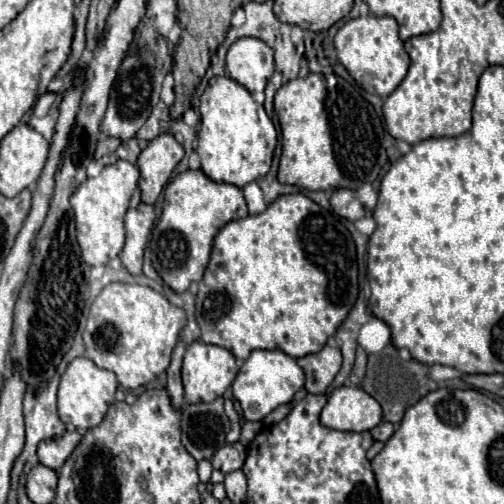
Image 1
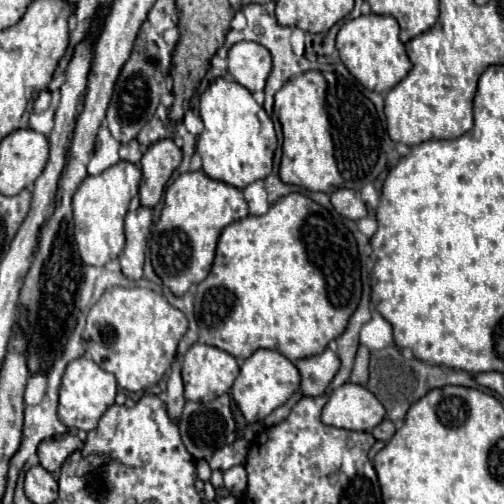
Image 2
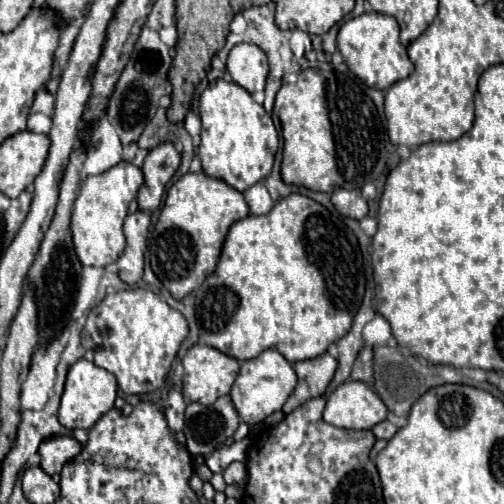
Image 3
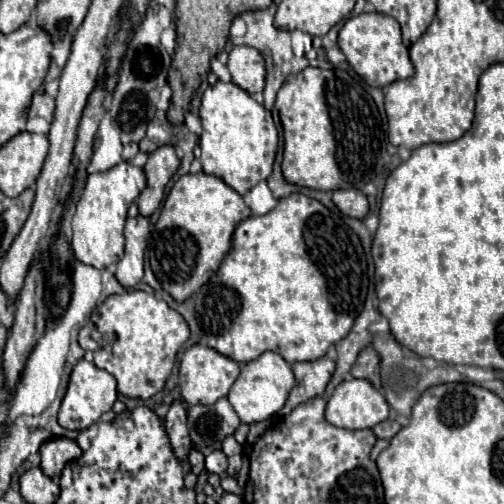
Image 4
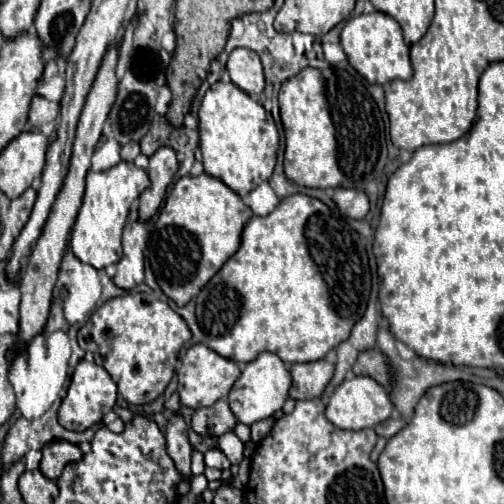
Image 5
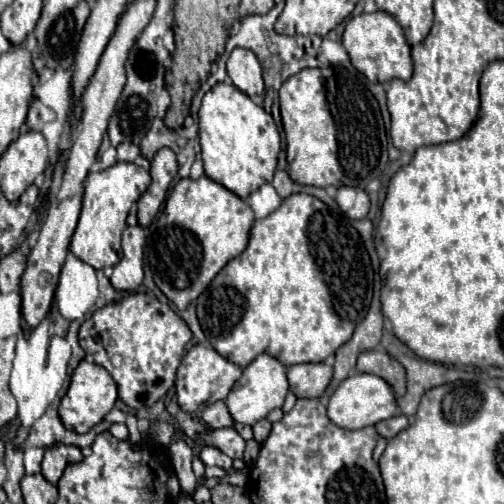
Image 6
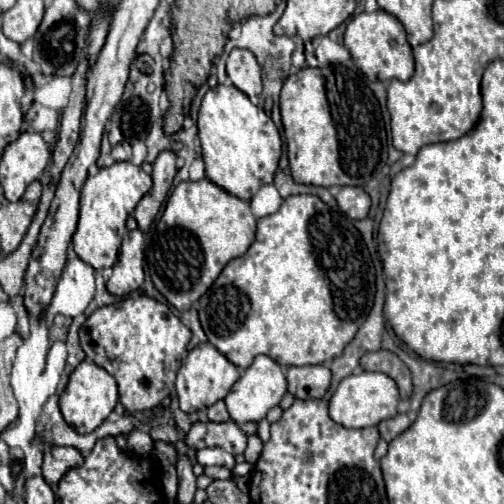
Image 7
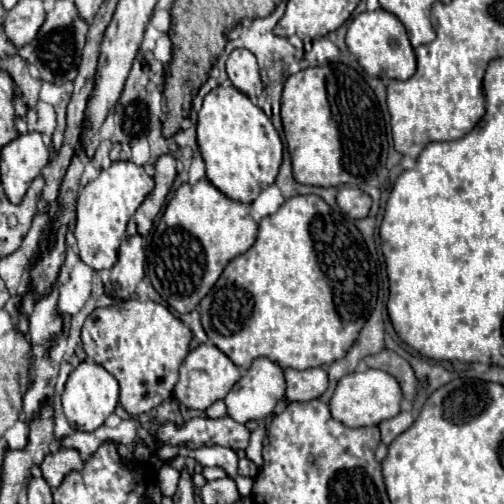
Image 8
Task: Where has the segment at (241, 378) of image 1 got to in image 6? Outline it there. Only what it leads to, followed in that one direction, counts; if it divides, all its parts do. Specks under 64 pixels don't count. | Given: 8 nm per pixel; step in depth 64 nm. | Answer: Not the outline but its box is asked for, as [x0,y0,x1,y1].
[226,354,288,424]

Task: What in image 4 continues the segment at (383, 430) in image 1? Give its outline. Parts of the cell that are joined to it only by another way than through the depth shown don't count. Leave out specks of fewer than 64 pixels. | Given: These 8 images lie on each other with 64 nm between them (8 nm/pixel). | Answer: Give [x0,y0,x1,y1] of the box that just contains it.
[372,420,400,440]

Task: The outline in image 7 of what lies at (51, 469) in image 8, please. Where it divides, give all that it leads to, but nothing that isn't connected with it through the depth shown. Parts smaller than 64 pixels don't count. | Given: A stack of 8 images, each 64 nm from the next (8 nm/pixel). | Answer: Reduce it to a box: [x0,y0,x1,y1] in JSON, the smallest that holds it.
[42,446,84,486]

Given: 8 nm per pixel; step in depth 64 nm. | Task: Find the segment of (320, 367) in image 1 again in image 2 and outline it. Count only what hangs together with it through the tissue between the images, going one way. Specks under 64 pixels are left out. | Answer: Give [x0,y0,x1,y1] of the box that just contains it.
[294,348,340,396]

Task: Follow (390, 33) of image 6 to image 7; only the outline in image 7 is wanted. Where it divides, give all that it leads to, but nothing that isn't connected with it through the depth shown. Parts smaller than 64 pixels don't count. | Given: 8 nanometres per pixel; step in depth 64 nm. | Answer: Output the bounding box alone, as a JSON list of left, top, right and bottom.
[344,10,414,80]

